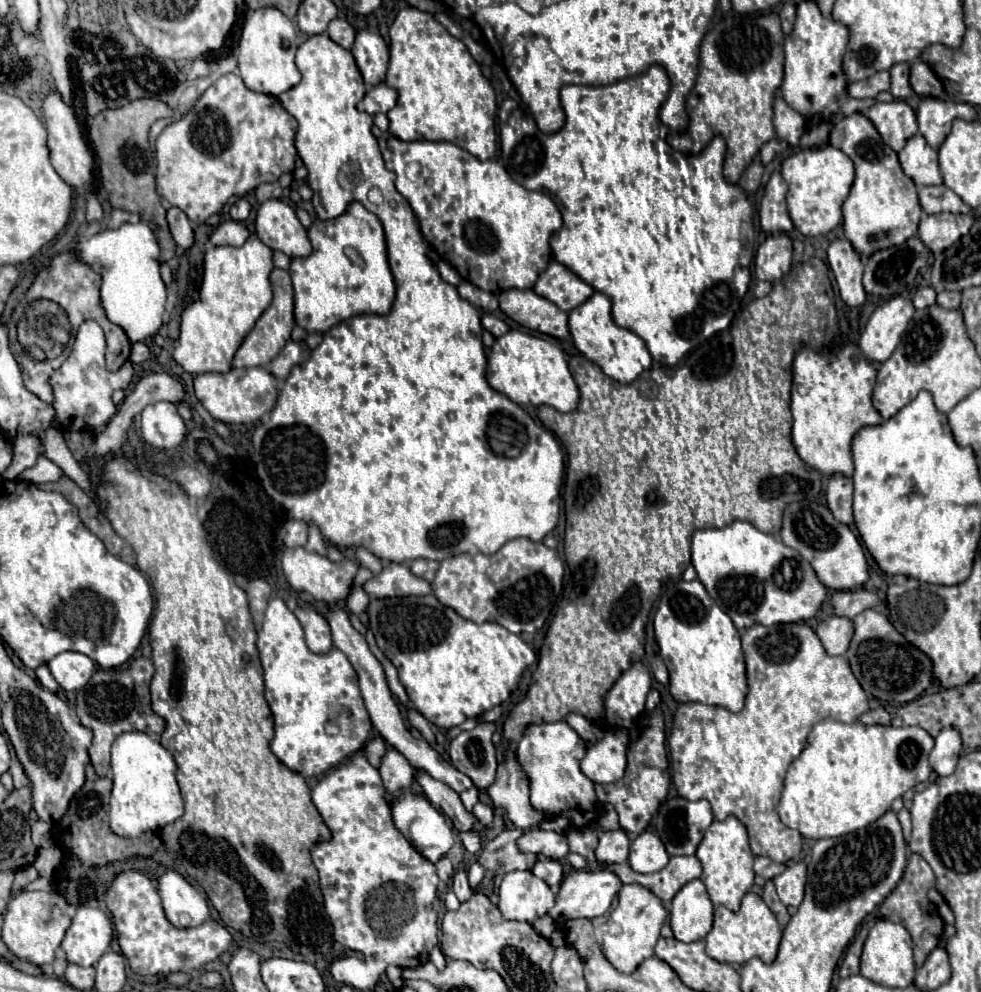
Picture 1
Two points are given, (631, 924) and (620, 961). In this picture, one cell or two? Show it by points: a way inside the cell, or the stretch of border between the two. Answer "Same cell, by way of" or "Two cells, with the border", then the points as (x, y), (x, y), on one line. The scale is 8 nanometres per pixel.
Same cell, by way of (639, 936)

